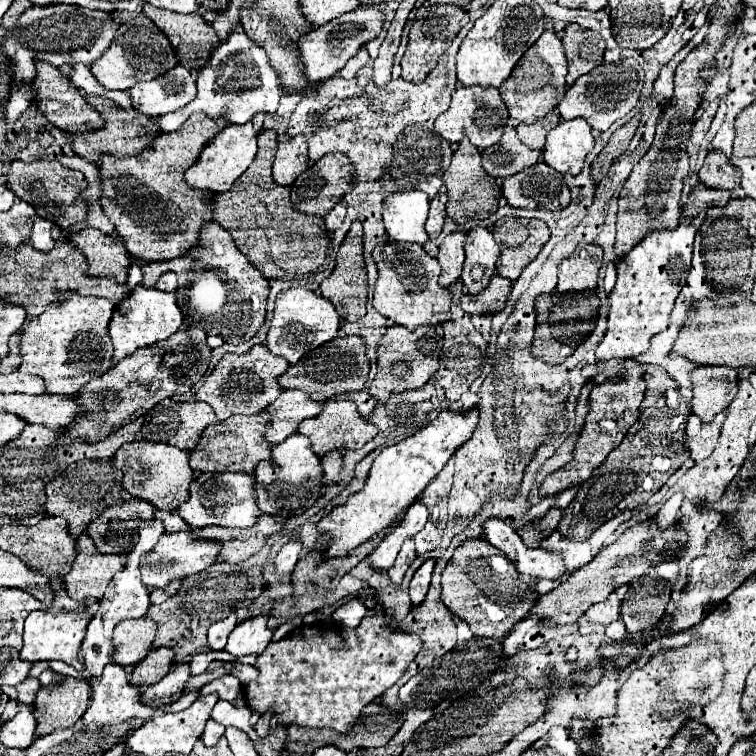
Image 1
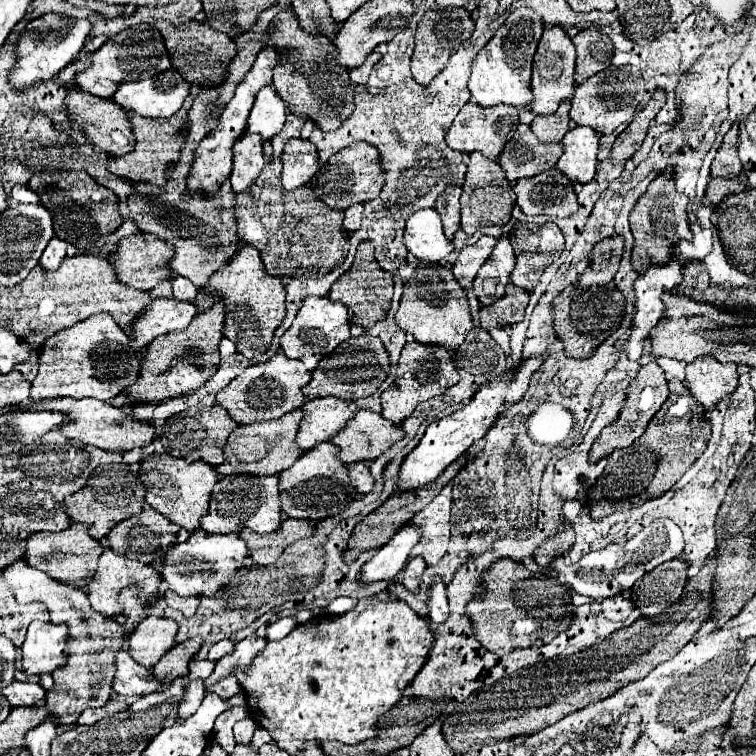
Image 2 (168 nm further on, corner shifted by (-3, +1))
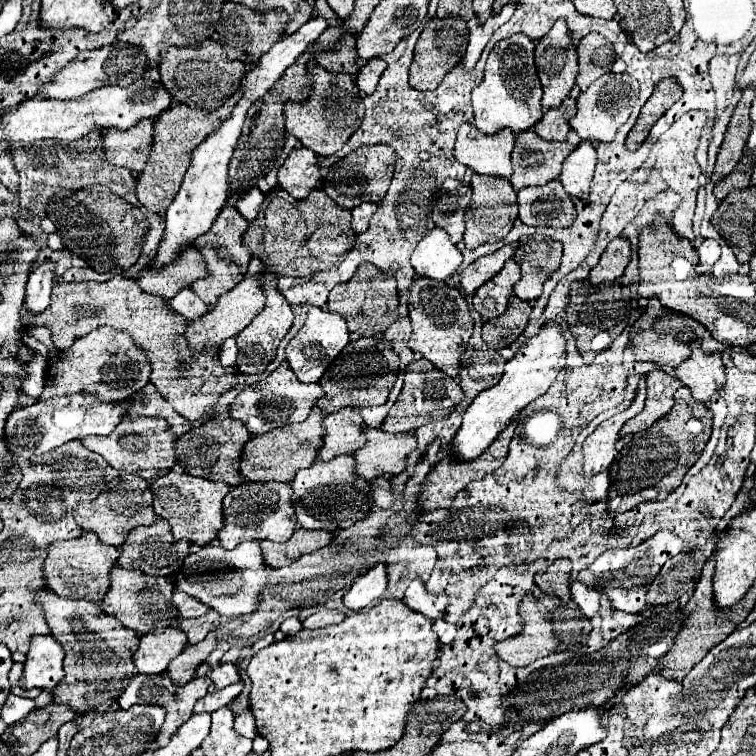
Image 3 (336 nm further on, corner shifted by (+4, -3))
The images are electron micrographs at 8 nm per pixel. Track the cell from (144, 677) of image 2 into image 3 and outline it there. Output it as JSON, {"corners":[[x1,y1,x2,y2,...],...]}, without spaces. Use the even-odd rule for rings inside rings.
{"corners":[[160,674,160,676,134,676,130,680,130,684,126,686,126,690,122,692,122,696,118,698,118,704,120,708,130,708,134,704,158,704,166,710,166,720,162,724,160,730,156,733,155,742,158,743,158,746,166,746,172,738,172,734,192,716,192,708,194,704,200,700,200,696,204,698,206,692,208,692,208,686,212,684,210,678,194,678,192,682,188,682,186,686,176,686,170,678,166,678,166,674]]}

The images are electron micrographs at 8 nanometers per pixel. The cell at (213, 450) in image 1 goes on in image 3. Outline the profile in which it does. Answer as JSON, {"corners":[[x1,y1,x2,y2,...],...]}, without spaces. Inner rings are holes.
{"corners":[[314,406,312,414,300,424,288,424,284,428,272,430,268,434,254,436,248,446,244,446,244,456,240,462,242,476,246,480,276,480,276,482,292,482,296,470,312,466,316,458,316,450,320,450,320,442,324,440,324,412]]}

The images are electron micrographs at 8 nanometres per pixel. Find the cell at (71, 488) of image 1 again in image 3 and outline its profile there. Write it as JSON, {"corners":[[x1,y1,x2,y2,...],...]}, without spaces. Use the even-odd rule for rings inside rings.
{"corners":[[128,474,126,478,122,478,122,482,118,482,118,492,104,492,94,502,78,504,74,510,74,518,82,530,96,532,102,544,120,546,128,538,130,530,134,530,136,526,154,524,156,512,152,504,154,504,154,494,150,490,150,484,136,474]]}

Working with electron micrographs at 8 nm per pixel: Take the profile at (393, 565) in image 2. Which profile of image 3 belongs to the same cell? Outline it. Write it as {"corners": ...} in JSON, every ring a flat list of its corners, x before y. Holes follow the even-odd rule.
{"corners":[[378,564,376,568,368,570,360,578,356,578,356,582,352,584,352,588,344,596,344,606,348,610,358,612,360,608,366,608,376,598,380,598,386,592,386,586,388,586,386,566,384,564]]}

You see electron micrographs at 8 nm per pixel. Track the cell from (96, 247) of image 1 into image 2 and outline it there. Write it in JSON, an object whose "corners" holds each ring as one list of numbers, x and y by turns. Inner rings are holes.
{"corners":[[133,234,125,240,121,240,117,244,117,250,113,254,107,256,107,260,115,266,115,274,117,278,121,278,123,284,131,286,131,288,139,288,139,290,149,290,153,288,159,280,171,278,173,272,167,266,167,260,173,258,173,250,171,246,167,246,165,242,161,242,161,238,153,236,153,234]]}

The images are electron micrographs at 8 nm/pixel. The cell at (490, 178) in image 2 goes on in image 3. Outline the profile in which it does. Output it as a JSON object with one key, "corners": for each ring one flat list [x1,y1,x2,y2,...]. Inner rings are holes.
{"corners":[[474,174,470,186,472,186,472,204,466,212,464,244,466,244,466,248,474,250,482,244,492,244,492,242,506,238,506,234,514,226,514,220,518,218,518,202,516,202,516,192,514,192,512,184,504,178]]}

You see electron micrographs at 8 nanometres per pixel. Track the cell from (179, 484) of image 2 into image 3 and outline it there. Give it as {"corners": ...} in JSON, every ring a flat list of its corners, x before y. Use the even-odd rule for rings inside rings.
{"corners":[[170,470,164,476,152,480,150,488,154,492,154,510,160,518,170,522,176,540,188,538,190,542,198,546,206,546,216,540,220,526,224,526,222,500,230,490,228,484,210,482,204,478,196,478,190,474,180,474,176,470]]}

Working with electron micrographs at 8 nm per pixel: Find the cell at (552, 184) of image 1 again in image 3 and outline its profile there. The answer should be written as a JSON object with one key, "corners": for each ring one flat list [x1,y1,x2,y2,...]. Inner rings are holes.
{"corners":[[560,180,546,186,528,186,518,192,520,220,526,226,568,228,576,220,576,208]]}

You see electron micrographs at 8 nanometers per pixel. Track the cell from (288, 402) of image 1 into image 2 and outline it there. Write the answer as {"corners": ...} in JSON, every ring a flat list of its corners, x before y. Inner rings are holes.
{"corners":[[313,398,303,406,303,418,295,434,295,444,303,450,313,448,317,442,329,440,353,416,347,402,339,398]]}

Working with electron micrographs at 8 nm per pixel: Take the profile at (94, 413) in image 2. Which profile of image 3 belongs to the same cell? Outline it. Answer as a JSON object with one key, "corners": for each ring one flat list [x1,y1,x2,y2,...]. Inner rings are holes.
{"corners":[[124,418,120,426,108,436,88,436,80,440,88,450,100,454,112,468,136,472,144,468,156,468,156,470,172,470,176,466,176,444,178,436,170,430,170,424,162,418]]}

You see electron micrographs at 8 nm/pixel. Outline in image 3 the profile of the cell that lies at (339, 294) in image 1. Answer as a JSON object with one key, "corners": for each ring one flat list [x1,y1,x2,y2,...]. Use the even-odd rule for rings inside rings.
{"corners":[[362,264,350,282,338,284,330,292,326,308,330,312,342,314,348,322,350,332,356,332,360,336,374,336,374,334,386,332,400,318,396,280,394,280,394,276,376,270,376,266,372,266,372,264]]}

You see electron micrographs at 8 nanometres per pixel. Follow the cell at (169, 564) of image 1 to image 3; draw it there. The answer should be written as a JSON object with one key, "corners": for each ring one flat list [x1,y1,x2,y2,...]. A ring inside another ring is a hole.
{"corners":[[244,542,236,550,224,550,222,546,208,544,198,554,194,554,194,574,176,582,176,590,198,598,224,616,256,612,264,598,266,586,266,566,262,554,256,552,256,542]]}

